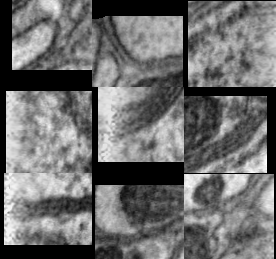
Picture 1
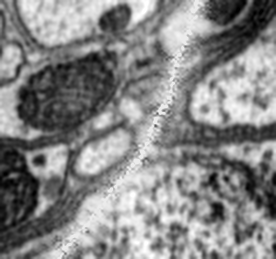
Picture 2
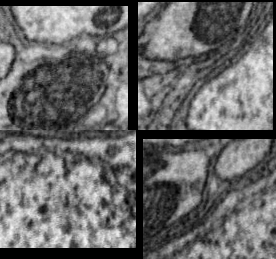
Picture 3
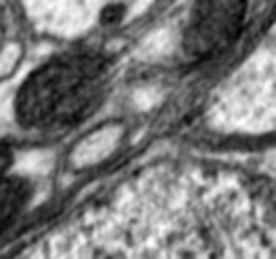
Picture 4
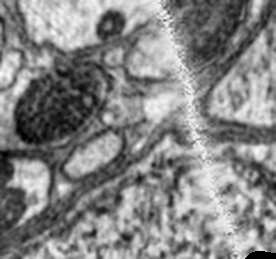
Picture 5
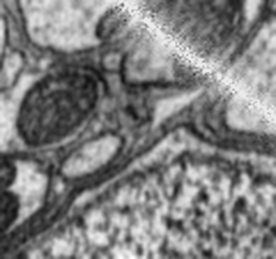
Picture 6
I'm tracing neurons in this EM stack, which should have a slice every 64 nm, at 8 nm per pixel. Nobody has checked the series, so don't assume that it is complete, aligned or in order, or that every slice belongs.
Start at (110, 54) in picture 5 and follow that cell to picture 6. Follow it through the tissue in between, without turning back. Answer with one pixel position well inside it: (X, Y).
(113, 61)

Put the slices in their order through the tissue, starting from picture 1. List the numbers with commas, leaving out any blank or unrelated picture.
1, 2, 3, 4, 5, 6

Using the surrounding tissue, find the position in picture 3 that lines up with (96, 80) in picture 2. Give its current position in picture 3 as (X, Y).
(90, 76)

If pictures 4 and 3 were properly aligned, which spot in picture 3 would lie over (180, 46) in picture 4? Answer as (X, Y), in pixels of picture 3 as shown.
(176, 48)

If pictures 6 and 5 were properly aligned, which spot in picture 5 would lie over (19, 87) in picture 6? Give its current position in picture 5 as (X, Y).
(15, 89)

